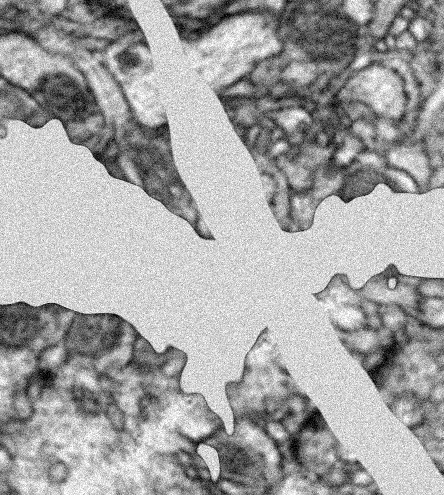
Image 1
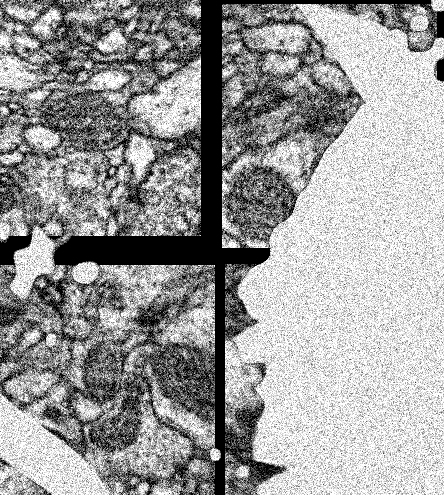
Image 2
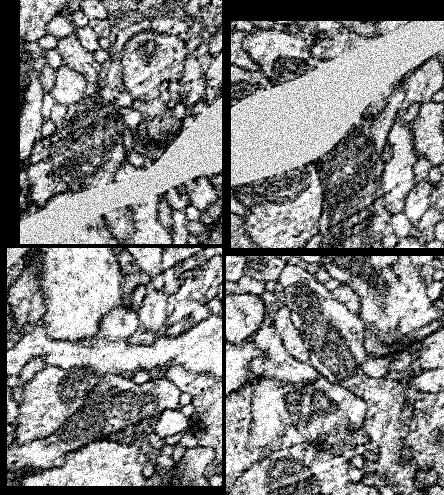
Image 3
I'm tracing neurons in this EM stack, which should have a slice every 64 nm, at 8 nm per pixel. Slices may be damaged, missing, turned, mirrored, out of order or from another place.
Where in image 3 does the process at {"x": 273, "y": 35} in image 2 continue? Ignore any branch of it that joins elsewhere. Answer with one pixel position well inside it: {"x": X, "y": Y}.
{"x": 430, "y": 129}

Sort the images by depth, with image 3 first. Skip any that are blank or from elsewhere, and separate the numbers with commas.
3, 1, 2

